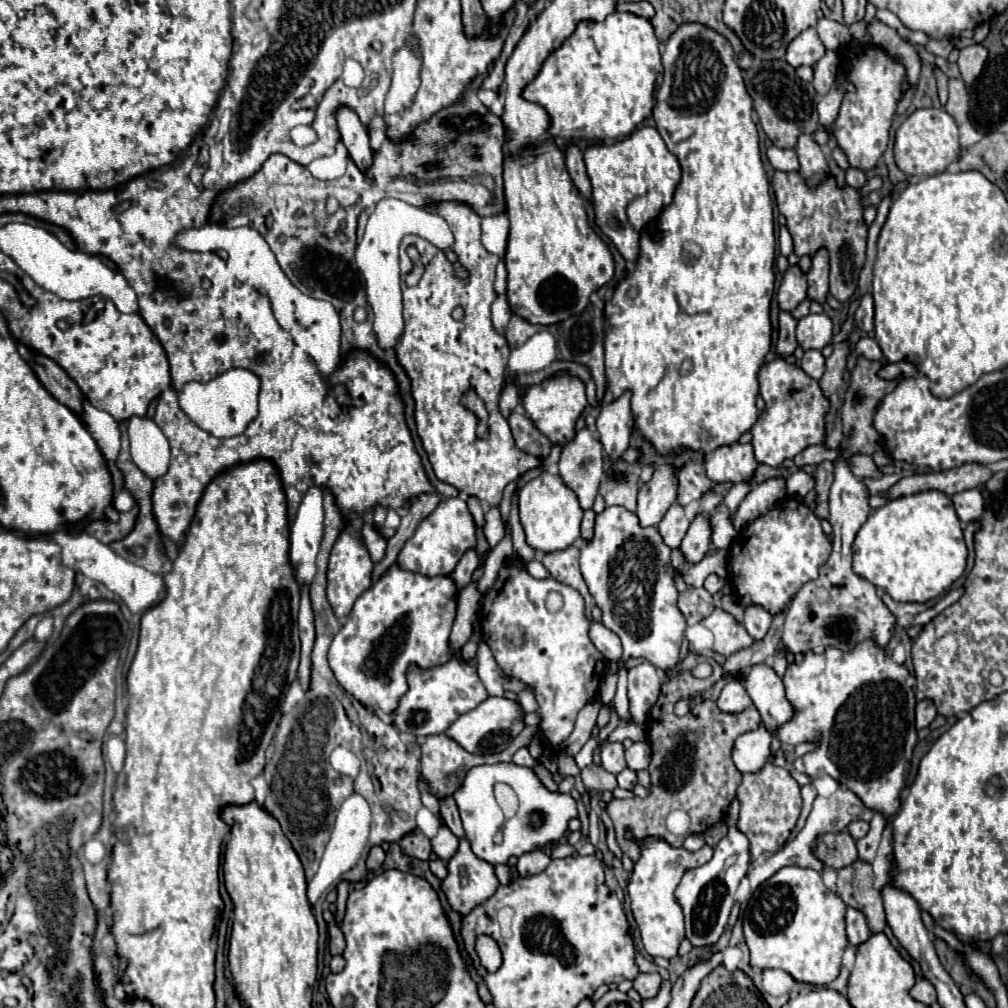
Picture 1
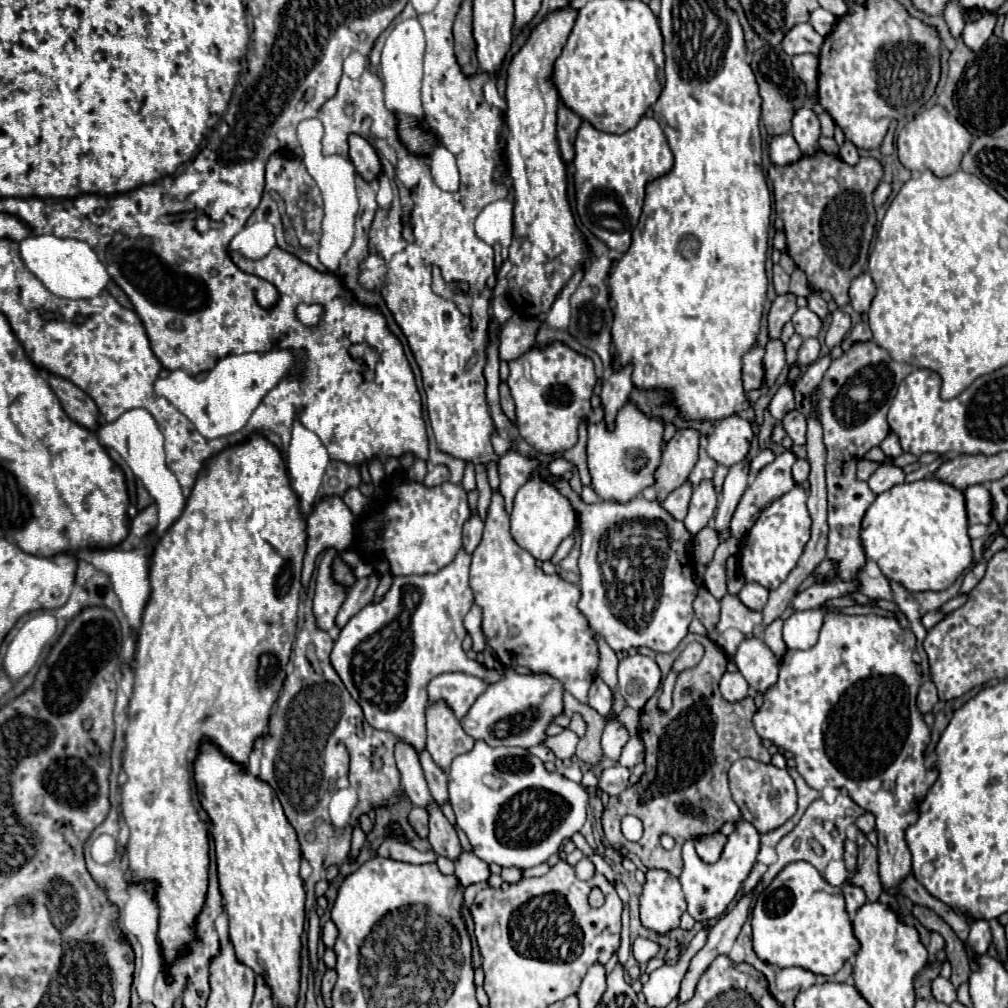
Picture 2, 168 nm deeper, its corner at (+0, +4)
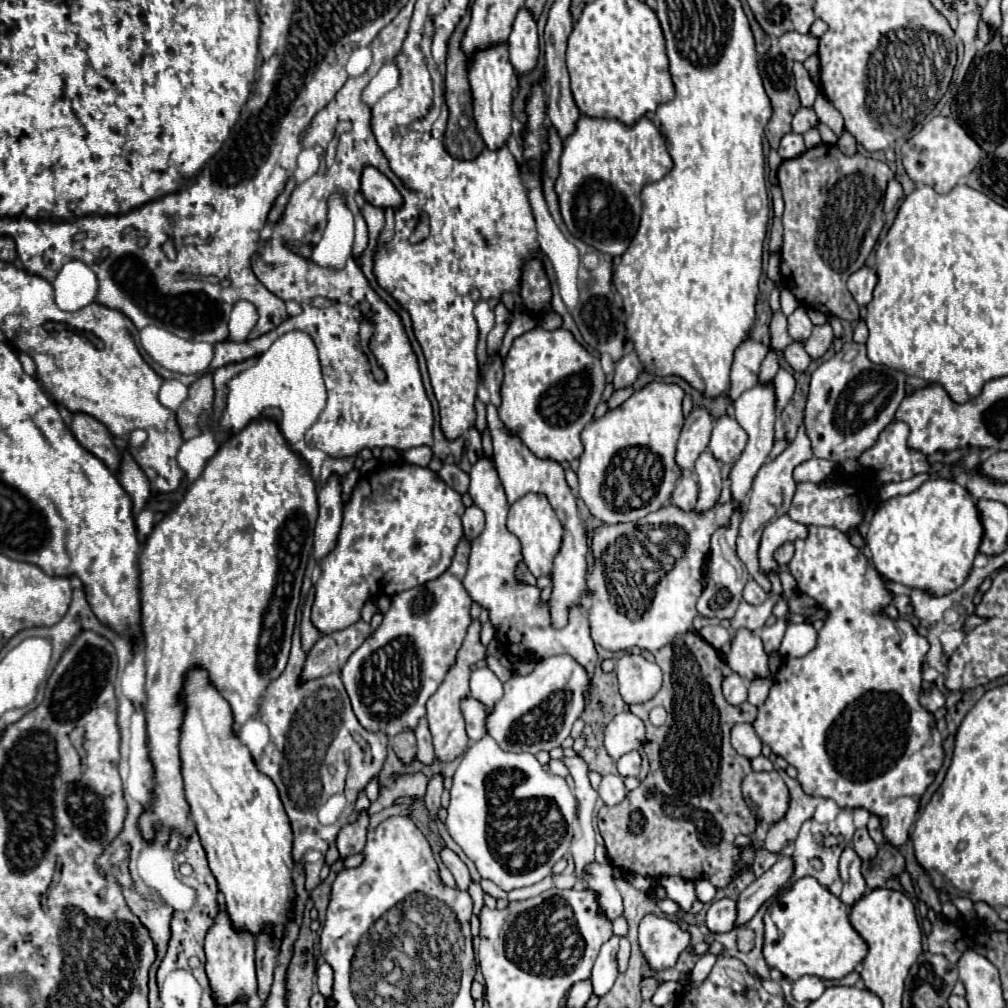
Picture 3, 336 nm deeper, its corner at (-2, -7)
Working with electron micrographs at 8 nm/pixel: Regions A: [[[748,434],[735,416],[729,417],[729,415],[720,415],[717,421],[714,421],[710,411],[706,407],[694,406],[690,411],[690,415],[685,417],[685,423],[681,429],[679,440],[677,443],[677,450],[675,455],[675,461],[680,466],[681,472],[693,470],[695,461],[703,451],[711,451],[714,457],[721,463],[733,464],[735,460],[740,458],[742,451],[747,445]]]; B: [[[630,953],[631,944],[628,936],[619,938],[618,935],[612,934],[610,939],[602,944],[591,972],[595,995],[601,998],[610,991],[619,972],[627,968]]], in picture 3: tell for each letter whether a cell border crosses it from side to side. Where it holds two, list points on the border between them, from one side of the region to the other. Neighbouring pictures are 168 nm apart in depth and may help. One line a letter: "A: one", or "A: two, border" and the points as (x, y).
A: two, border (715, 421), (710, 433), (708, 448)
B: two, border (619, 938), (616, 953), (619, 971)

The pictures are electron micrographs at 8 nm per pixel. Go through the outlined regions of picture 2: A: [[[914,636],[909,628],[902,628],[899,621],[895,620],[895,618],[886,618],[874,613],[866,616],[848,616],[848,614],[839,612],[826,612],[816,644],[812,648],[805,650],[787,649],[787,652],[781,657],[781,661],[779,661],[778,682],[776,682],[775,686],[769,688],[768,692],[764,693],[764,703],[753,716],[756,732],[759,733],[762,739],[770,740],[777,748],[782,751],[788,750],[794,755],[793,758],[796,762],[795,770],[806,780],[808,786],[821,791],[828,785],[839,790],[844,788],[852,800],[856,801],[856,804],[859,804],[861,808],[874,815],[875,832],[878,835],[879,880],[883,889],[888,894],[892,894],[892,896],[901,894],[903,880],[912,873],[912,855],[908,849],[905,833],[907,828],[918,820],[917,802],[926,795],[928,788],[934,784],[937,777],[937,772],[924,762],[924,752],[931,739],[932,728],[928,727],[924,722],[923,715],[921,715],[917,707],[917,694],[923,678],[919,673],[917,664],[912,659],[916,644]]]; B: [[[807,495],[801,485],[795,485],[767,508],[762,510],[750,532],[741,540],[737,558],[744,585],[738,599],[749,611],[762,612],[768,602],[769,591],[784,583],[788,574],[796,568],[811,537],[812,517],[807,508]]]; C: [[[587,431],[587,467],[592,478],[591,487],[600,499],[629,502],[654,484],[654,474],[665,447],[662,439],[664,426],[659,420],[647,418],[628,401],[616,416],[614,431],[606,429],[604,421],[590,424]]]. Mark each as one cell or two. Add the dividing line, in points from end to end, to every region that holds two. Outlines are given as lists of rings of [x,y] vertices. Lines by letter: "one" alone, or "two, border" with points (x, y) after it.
A: one
B: two, border (744, 583), (757, 582), (768, 591)
C: one

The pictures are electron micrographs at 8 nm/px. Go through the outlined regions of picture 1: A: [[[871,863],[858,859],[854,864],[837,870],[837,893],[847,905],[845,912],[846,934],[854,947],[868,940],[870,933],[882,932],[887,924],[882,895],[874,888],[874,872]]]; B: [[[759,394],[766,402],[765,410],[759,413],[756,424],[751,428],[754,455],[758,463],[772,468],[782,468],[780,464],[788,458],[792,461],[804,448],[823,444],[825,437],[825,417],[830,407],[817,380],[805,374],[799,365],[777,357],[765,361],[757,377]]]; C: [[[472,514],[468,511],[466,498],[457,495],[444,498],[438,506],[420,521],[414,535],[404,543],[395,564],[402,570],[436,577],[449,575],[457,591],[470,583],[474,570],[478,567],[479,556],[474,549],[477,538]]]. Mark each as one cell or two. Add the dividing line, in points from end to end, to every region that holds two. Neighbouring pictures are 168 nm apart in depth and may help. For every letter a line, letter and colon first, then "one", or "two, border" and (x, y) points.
A: two, border (847, 907), (856, 907), (862, 912), (866, 918), (867, 928), (871, 932)
B: one
C: two, border (473, 549), (468, 549), (459, 558), (449, 575)

